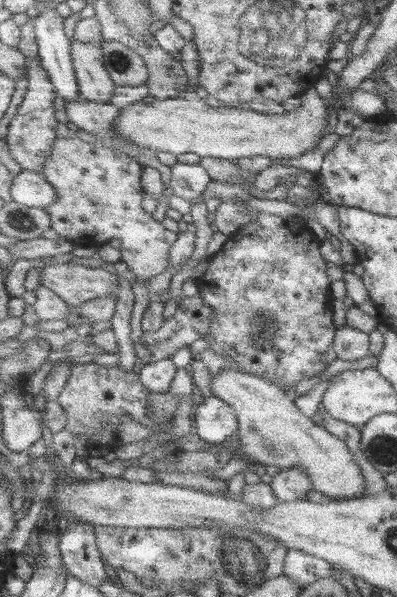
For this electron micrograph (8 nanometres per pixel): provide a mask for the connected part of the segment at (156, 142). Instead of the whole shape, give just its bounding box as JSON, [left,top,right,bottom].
[115,86,331,160]

